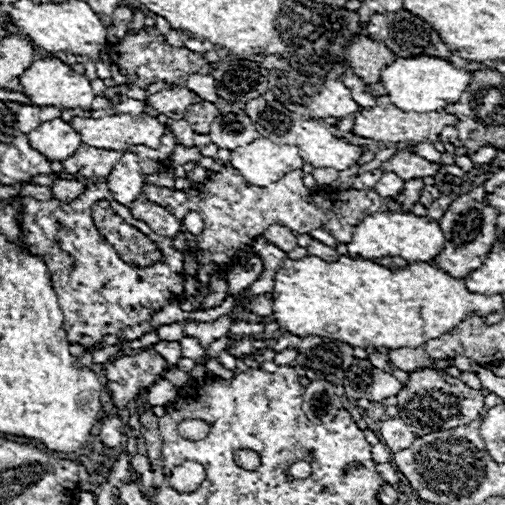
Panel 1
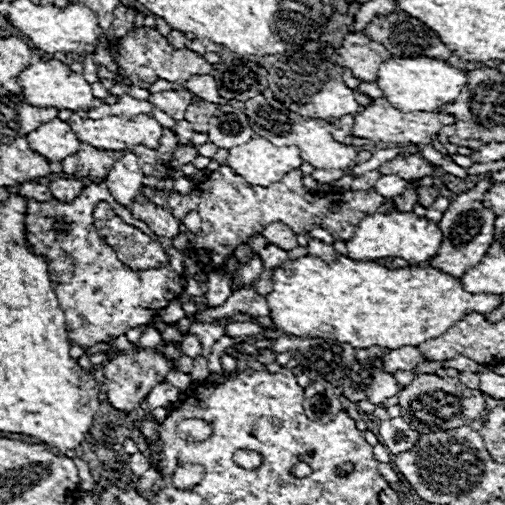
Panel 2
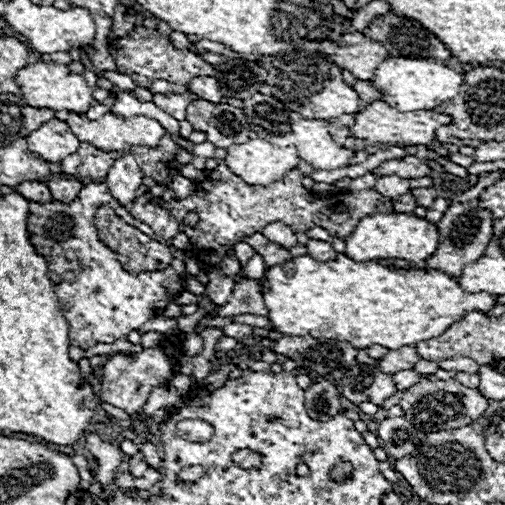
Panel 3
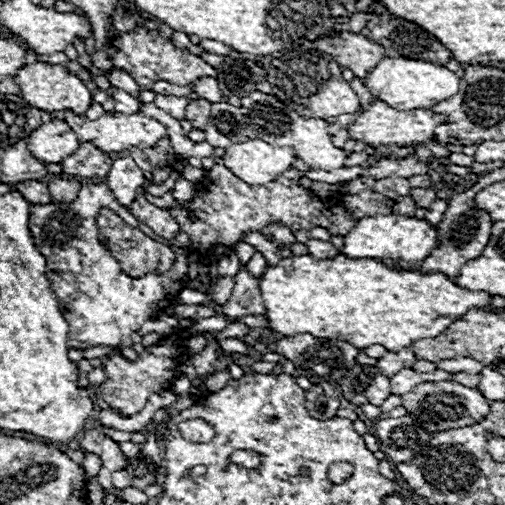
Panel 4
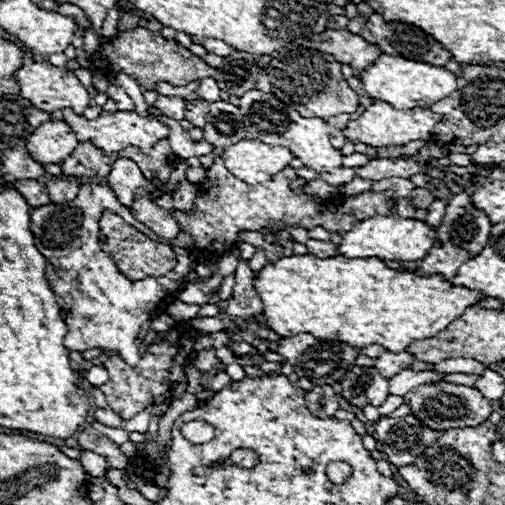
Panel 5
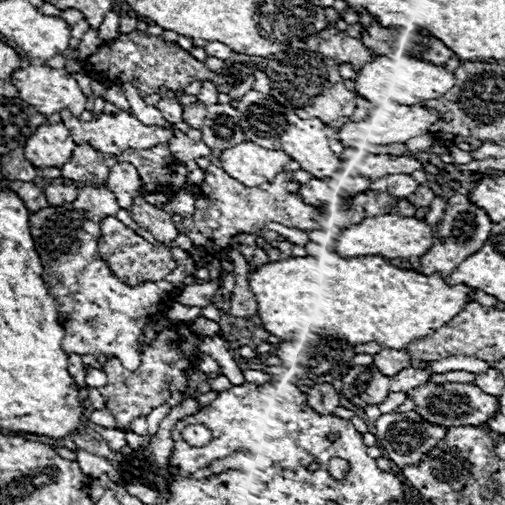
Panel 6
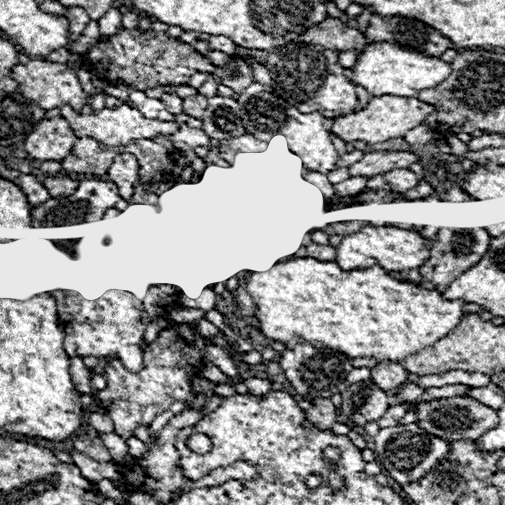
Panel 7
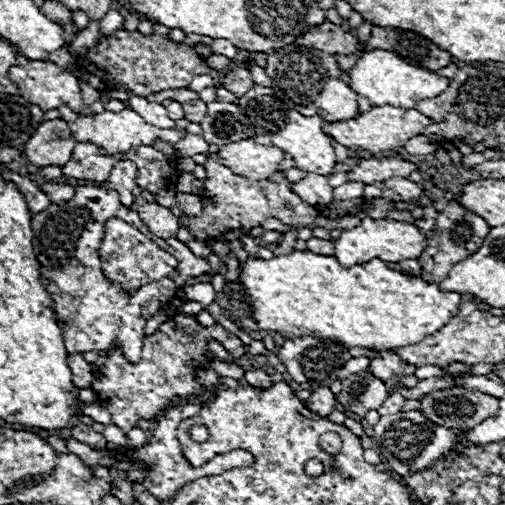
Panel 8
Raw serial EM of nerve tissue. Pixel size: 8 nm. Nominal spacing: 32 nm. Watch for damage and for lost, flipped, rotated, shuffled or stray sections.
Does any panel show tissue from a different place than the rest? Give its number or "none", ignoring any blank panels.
none

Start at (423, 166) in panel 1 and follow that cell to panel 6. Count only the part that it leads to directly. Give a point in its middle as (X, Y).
(376, 167)

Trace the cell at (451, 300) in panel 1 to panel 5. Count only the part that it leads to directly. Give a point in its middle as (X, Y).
(363, 303)

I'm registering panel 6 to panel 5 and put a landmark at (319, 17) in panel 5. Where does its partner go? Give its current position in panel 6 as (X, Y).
(318, 20)

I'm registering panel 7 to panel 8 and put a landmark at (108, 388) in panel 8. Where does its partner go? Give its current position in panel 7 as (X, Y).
(108, 395)

